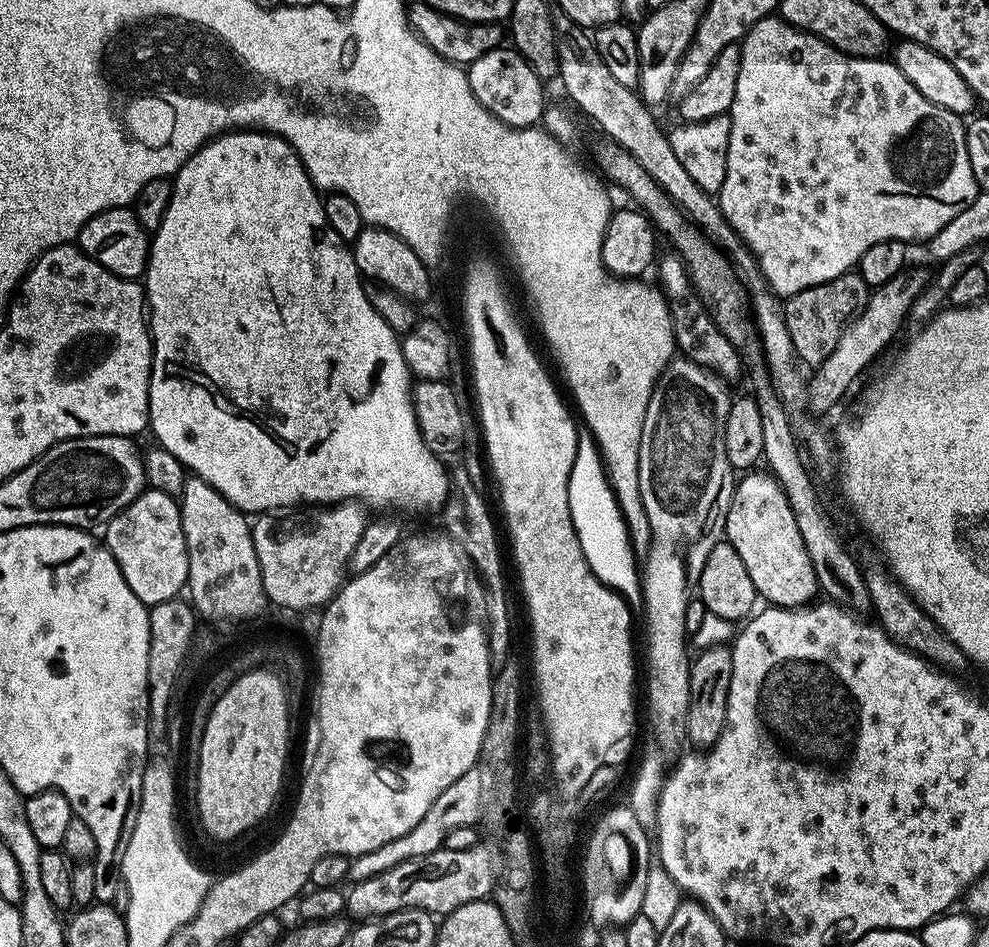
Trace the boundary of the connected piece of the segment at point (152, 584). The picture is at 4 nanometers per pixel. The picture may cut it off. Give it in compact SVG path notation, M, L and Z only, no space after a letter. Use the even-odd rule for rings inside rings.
M155 490L143 491L139 496L135 496L113 520L108 521L103 532L103 543L108 545L110 554L118 562L122 570L122 578L126 578L130 590L138 594L143 604L151 606L158 602L175 600L185 591L188 583L188 551L186 538L182 534L180 505L173 497Z

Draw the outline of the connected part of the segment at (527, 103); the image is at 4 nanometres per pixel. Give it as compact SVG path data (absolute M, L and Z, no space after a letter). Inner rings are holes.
M501 46L482 54L482 58L467 65L470 90L474 90L474 98L494 114L506 126L515 128L531 128L539 125L544 118L546 101L544 101L545 81L522 58L522 54L511 46Z

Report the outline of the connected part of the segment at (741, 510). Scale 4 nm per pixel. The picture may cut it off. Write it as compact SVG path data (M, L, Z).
M749 471L737 479L724 523L726 543L738 550L761 601L778 608L803 608L818 596L814 566L782 486L775 476L760 471Z

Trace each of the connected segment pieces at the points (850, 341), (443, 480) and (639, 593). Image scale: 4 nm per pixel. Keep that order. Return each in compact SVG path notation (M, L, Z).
M903 272L882 287L871 291L862 314L847 325L834 351L817 365L808 380L807 407L816 414L832 409L849 390L864 368L891 342L900 322L909 315L913 302L925 287L926 280L918 272Z
M229 130L229 131L227 131L227 132L225 132L225 133L223 133L223 134L221 134L221 135L219 135L219 136L217 136L217 137L215 137L215 138L213 138L213 139L211 139L211 140L209 140L209 141L208 141L208 143L207 143L207 144L203 144L203 146L201 146L201 148L199 148L199 149L198 149L198 150L197 150L197 152L195 152L195 154L194 154L194 155L193 155L193 156L191 156L191 158L189 158L189 159L188 159L188 160L187 160L187 162L186 162L186 163L185 163L185 164L184 164L184 165L182 165L182 166L181 166L181 167L180 167L180 168L179 168L179 169L178 169L178 170L177 170L177 172L176 172L176 175L175 175L175 177L174 177L174 179L173 179L173 180L172 180L172 197L171 197L171 198L170 198L170 206L166 206L166 218L162 218L162 226L158 226L158 230L157 230L157 231L156 231L156 232L155 232L155 234L154 234L154 235L153 235L153 236L152 236L152 237L151 237L151 240L150 240L150 243L149 243L149 246L148 246L148 265L147 265L147 266L145 266L145 268L144 268L144 275L143 275L143 277L142 277L142 283L143 283L143 285L144 285L144 299L145 299L145 301L146 301L146 319L147 319L147 321L148 321L148 331L149 331L149 332L151 332L151 333L152 333L152 373L151 373L151 374L150 374L150 402L149 402L149 403L148 403L148 428L149 428L149 429L150 429L150 432L153 432L153 434L154 434L154 435L156 435L156 440L155 440L155 443L156 443L156 444L157 444L157 445L159 445L159 447L162 447L162 448L165 448L165 449L166 449L166 450L170 450L170 454L174 454L174 458L178 458L178 462L179 462L179 463L180 463L180 465L181 465L181 466L182 466L182 467L183 467L183 468L185 468L185 470L187 470L187 471L188 471L188 472L189 472L189 473L191 473L191 475L194 475L194 476L197 476L197 477L198 477L198 478L202 478L202 482L206 482L206 483L207 483L207 484L209 484L209 485L210 485L210 486L214 486L214 490L218 490L218 494L222 494L222 498L226 498L226 499L227 499L227 500L228 500L228 501L230 501L230 503L231 503L231 504L233 504L233 506L235 506L235 508L239 508L239 509L240 509L240 511L241 511L241 512L243 512L243 513L245 513L245 514L272 514L272 513L275 513L275 512L276 512L276 511L277 511L277 510L292 510L292 509L295 509L295 508L296 508L296 507L297 507L297 506L331 506L331 505L333 505L333 504L343 504L343 503L345 503L345 502L359 502L359 503L360 503L360 504L361 504L361 505L364 505L364 506L367 506L367 507L368 507L368 508L369 508L369 509L371 509L371 508L370 508L370 507L372 507L372 508L393 508L393 510L394 510L394 511L396 511L396 512L432 512L432 511L434 511L434 510L435 510L435 508L436 508L436 511L437 511L437 510L440 510L440 509L443 509L443 506L444 506L444 503L446 503L446 502L447 502L447 500L448 500L448 485L449 485L449 483L450 483L450 472L449 472L449 469L448 469L448 468L447 468L447 467L446 467L446 468L445 468L445 469L444 469L444 464L445 464L445 461L444 461L444 460L443 460L443 459L441 459L441 457L439 457L439 456L436 456L436 455L435 455L435 454L433 454L433 453L432 453L432 451L430 451L430 450L429 450L429 449L428 449L428 447L427 447L427 446L426 446L426 444L425 444L425 443L424 443L424 442L422 442L422 436L421 436L421 434L420 434L420 431L419 431L419 430L418 430L418 422L417 422L417 421L416 421L416 415L415 415L415 414L414 414L414 406L413 406L413 405L412 405L412 389L413 389L413 387L414 387L414 377L413 377L413 375L412 375L412 371L410 371L410 370L409 370L409 369L408 369L408 367L407 367L407 366L406 366L406 358L402 358L402 348L401 348L401 346L400 346L400 341L401 341L401 337L400 337L400 336L399 336L399 335L398 335L398 333L396 333L396 332L395 332L395 330L394 330L394 329L393 329L393 328L391 328L391 327L390 327L390 326L386 326L386 321L385 321L385 320L384 320L384 319L383 319L383 318L382 318L382 317L380 317L380 315L379 315L379 314L378 314L378 310L374 310L374 306L370 306L370 298L366 298L366 290L365 290L365 289L364 289L364 286L365 286L365 281L364 281L364 280L363 280L363 279L362 279L362 277L361 277L361 275L360 275L360 271L359 271L359 270L358 270L358 266L357 266L357 265L356 265L356 263L355 263L355 262L354 262L354 258L353 258L353 257L352 257L352 249L351 249L351 247L349 247L349 245L348 245L348 244L347 244L347 243L346 243L346 242L345 242L345 240L343 240L343 239L342 239L342 238L338 238L338 234L334 234L334 226L330 226L330 222L326 222L326 210L325 210L325 209L324 209L324 202L323 202L323 199L322 199L322 196L321 196L321 193L320 193L320 192L319 192L319 191L318 191L318 189L317 189L317 187L316 187L316 185L315 185L315 184L313 184L313 182L312 182L312 180L311 180L311 178L309 178L309 177L308 177L308 175L307 175L307 174L306 174L306 170L305 170L305 169L304 169L304 167L303 167L303 166L302 166L302 162L301 162L301 161L300 161L300 159L299 159L299 158L298 158L298 154L297 154L297 153L296 153L296 151L294 151L294 149L292 149L292 148L291 148L291 146L290 146L290 145L289 145L289 144L288 144L288 143L287 143L287 142L285 142L285 140L284 140L284 138L283 138L283 137L282 137L282 136L274 136L274 135L272 135L272 133L271 133L271 132L261 132L261 131L259 131L259 130Z
M587 425L576 427L576 450L567 482L570 516L587 564L600 581L614 589L632 609L640 614L644 610L644 586L640 575L638 558L629 542L628 527L622 518L617 498L608 481L607 469L600 455L596 440Z

